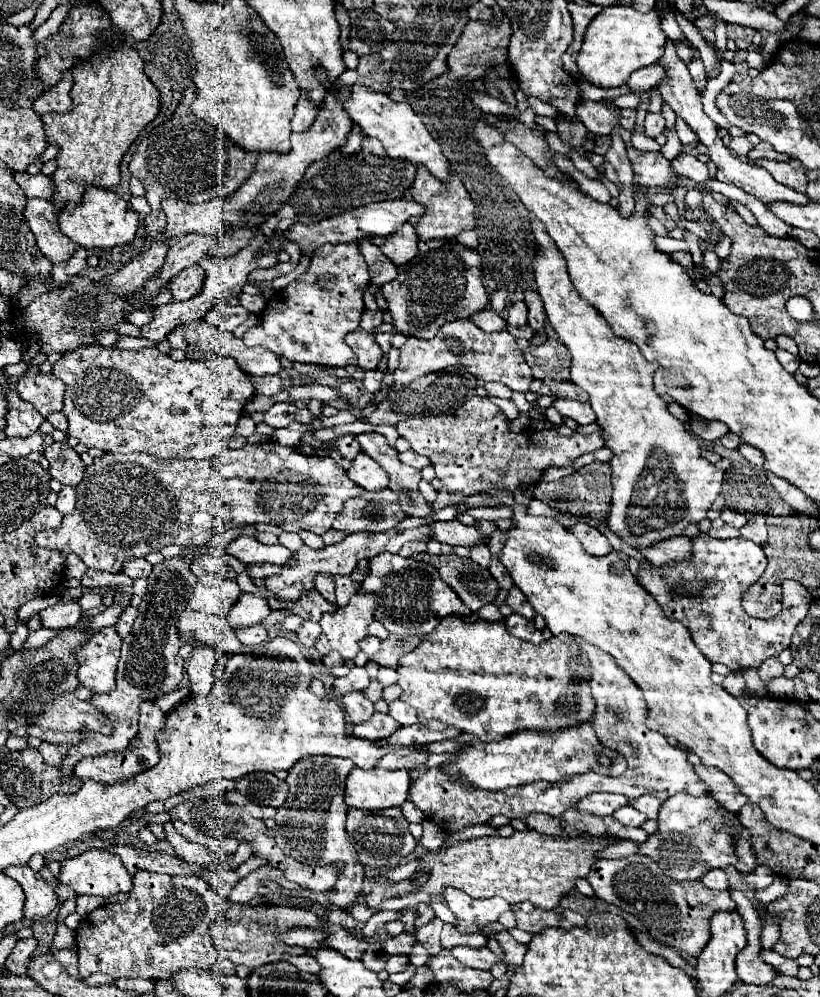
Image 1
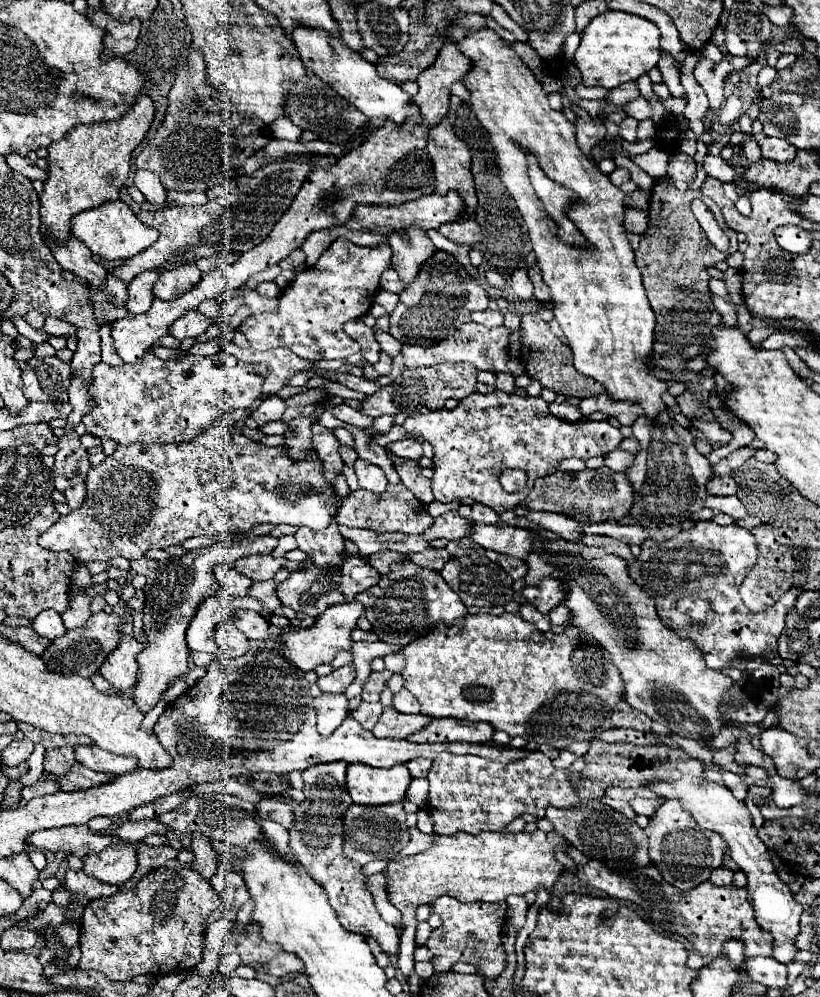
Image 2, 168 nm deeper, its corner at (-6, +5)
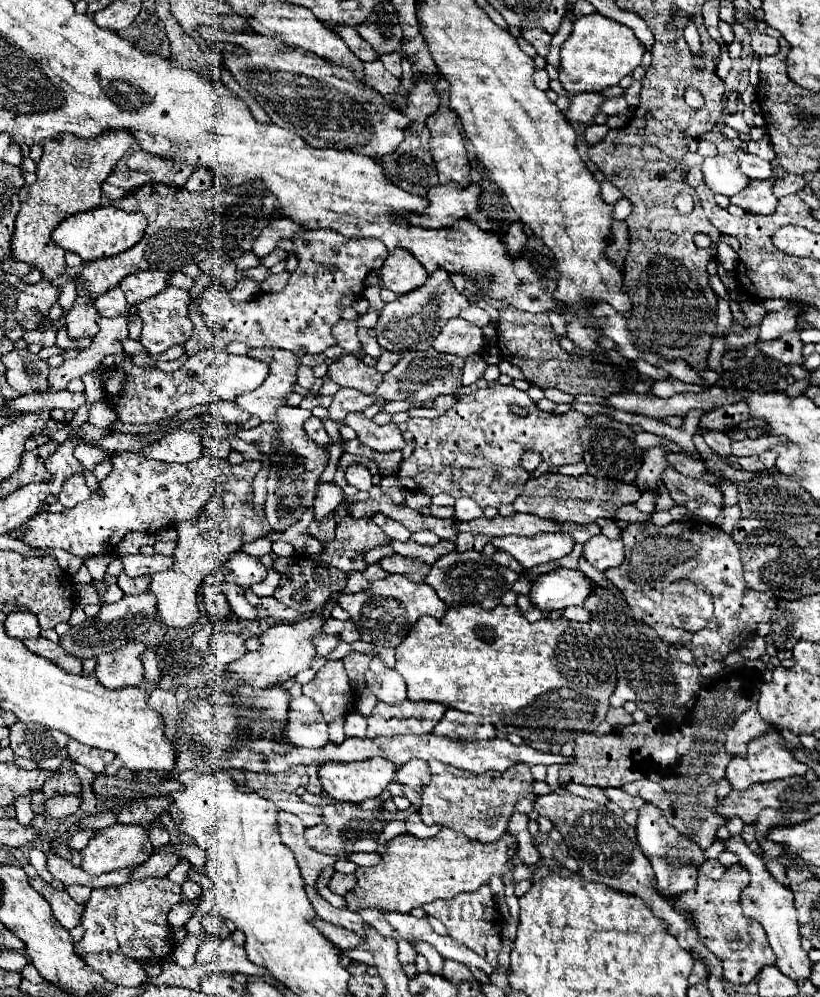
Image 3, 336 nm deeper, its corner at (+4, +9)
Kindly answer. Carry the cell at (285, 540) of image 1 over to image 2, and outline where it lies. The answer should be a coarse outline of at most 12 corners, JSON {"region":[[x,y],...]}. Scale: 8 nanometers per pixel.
{"region":[[293,535],[278,539],[272,557],[284,557],[288,551],[298,548]]}

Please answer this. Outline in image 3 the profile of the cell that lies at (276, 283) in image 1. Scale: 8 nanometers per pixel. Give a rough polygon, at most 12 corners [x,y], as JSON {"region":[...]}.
{"region":[[276,219],[256,239],[252,251],[262,259],[278,245],[304,233],[296,221]]}

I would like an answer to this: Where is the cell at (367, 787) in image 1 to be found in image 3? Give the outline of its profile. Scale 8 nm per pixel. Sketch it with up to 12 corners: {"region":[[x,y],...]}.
{"region":[[382,757],[324,763],[324,791],[336,801],[378,797],[396,765]]}

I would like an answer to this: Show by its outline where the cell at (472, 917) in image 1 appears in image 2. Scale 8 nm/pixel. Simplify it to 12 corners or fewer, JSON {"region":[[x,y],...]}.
{"region":[[434,903],[436,973],[458,961],[486,979],[506,967],[506,903]]}

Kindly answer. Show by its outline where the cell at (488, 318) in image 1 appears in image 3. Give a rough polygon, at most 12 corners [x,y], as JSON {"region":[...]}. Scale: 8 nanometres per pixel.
{"region":[[478,305],[460,311],[460,317],[478,327],[490,325],[490,315]]}

